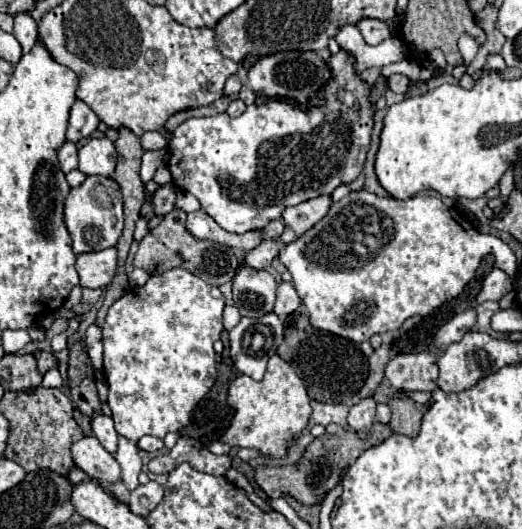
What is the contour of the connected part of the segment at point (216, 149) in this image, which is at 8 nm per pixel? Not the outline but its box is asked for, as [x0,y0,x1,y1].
[168,50,374,234]

